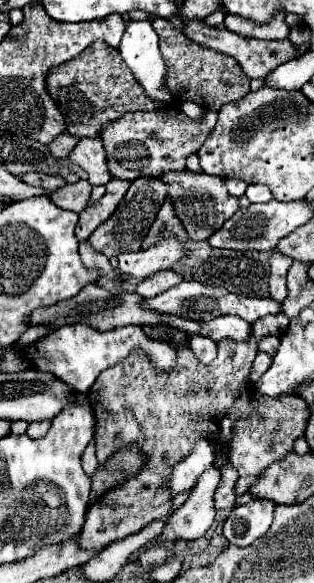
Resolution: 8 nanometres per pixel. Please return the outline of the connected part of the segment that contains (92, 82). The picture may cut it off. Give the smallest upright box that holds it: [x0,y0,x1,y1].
[47,41,163,137]

